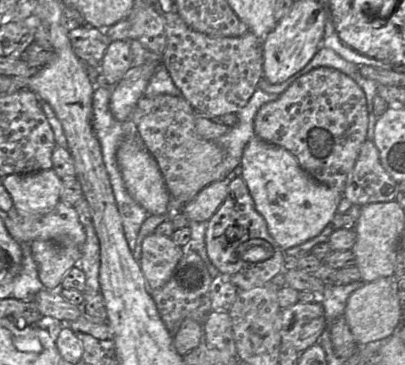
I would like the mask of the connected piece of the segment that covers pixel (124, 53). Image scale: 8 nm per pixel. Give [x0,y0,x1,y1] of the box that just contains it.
[99,40,130,87]

